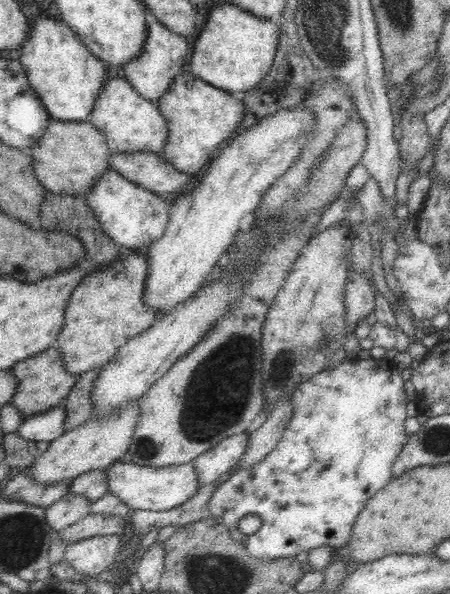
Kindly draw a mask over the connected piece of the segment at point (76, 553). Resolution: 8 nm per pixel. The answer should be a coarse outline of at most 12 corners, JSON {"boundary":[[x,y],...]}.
{"boundary":[[119,535],[68,545],[63,559],[97,577],[110,570]]}

